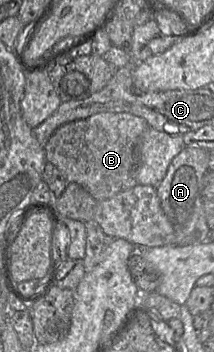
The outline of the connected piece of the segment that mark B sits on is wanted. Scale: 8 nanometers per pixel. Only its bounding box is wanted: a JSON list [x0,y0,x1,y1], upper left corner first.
[44,112,150,202]

